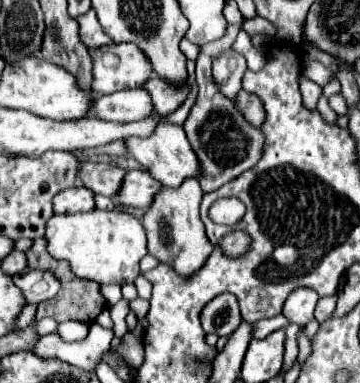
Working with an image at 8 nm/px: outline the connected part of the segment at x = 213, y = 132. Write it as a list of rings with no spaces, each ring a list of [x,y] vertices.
[[[227,24],[227,32],[223,38],[209,42],[201,48],[201,54],[197,58],[197,84],[199,84],[199,98],[195,106],[189,112],[189,118],[185,120],[183,128],[187,132],[189,144],[197,154],[199,160],[199,184],[203,192],[215,192],[223,184],[239,178],[245,170],[253,168],[263,152],[263,134],[259,128],[251,128],[243,116],[239,116],[239,110],[235,108],[233,100],[227,100],[225,96],[219,96],[219,90],[215,88],[215,82],[211,78],[211,64],[215,58],[219,58],[225,50],[231,48],[239,34],[239,24]]]

